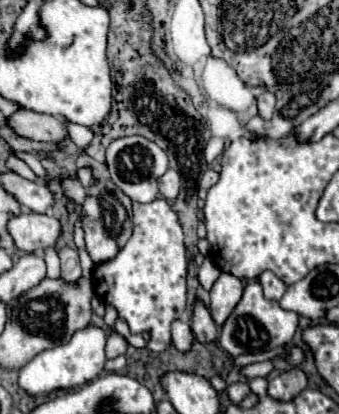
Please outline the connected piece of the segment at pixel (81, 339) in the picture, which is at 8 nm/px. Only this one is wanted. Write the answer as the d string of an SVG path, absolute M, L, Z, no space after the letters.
M88 326L78 330L70 342L56 346L54 350L44 350L36 354L22 370L20 370L20 386L36 396L36 394L46 394L54 392L60 388L72 388L72 386L82 386L90 380L94 380L106 364L106 354L104 354L104 344L106 344L106 332L98 326Z

